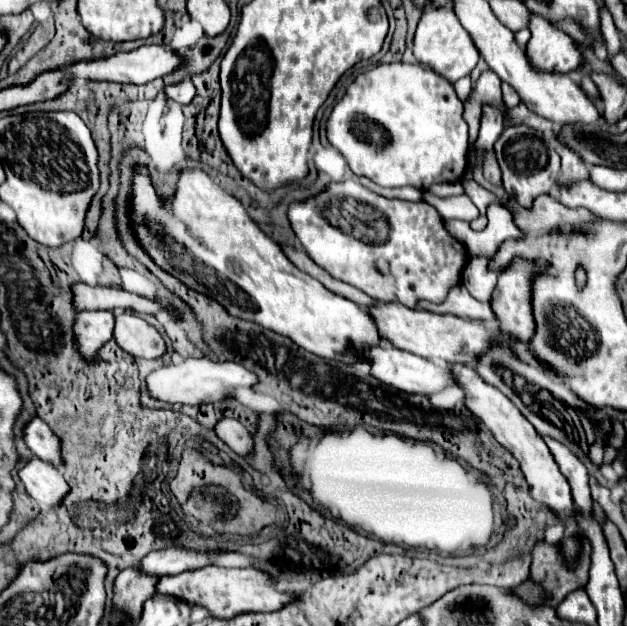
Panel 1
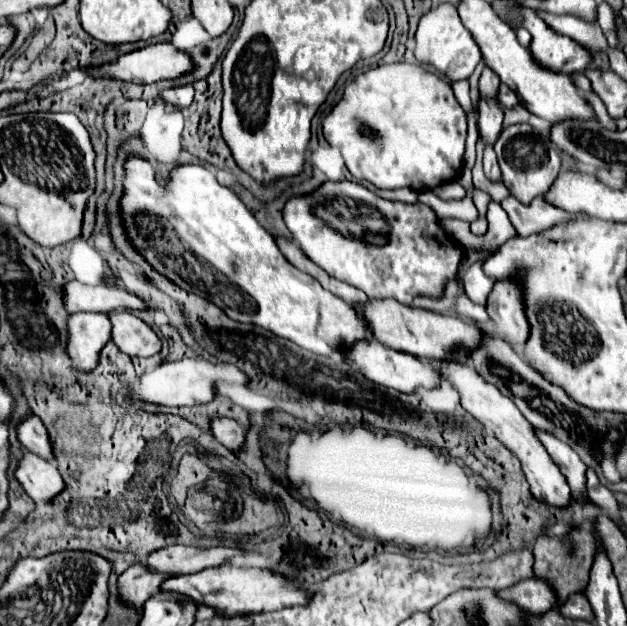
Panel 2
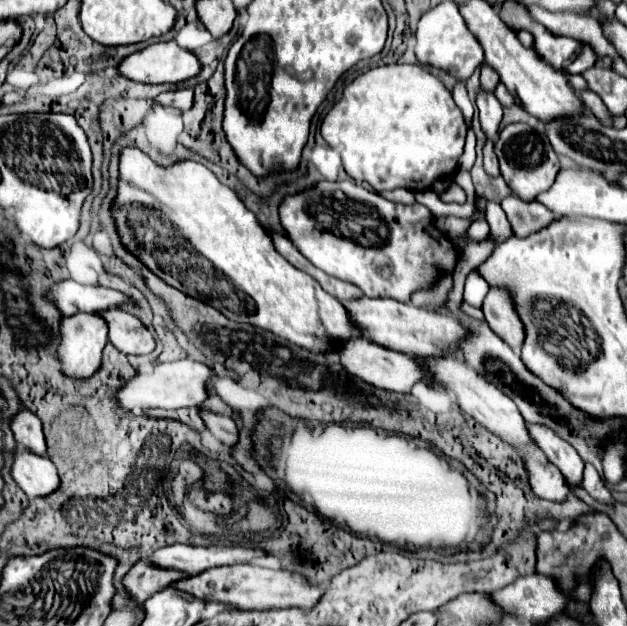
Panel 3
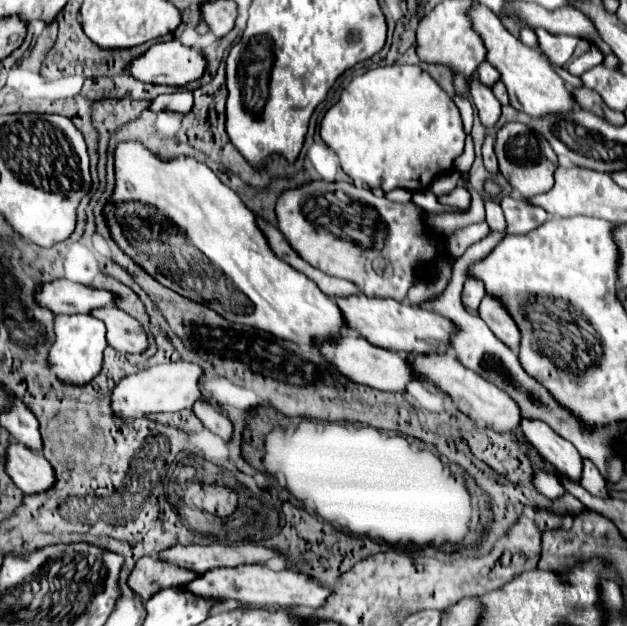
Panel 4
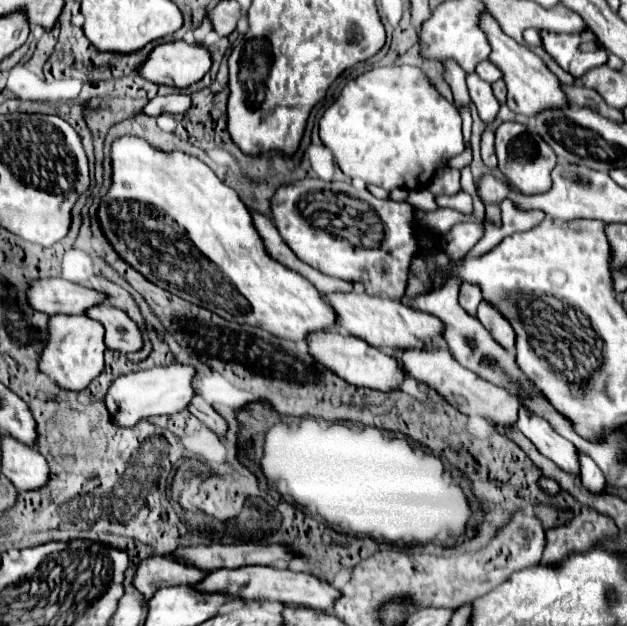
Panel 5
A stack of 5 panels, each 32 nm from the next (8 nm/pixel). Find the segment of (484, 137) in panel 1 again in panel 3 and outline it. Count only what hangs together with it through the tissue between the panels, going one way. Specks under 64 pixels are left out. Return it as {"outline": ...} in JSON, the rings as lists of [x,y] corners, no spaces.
{"outline":[[[480,88],[476,94],[476,106],[480,110],[482,130],[486,132],[486,136],[492,136],[492,140],[496,140],[498,130],[500,130],[500,120],[502,120],[500,102],[496,100],[496,96],[492,92],[486,92]]]}

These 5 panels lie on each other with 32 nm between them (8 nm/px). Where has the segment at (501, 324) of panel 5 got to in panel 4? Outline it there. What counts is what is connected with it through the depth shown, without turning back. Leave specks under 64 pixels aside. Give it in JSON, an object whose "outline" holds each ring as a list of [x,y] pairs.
{"outline":[[[484,296],[478,306],[478,316],[486,322],[486,326],[494,332],[500,342],[504,342],[510,350],[518,352],[520,334],[516,332],[516,324],[512,324],[512,318],[508,316],[508,312],[504,312],[498,300],[492,300],[492,296]]]}

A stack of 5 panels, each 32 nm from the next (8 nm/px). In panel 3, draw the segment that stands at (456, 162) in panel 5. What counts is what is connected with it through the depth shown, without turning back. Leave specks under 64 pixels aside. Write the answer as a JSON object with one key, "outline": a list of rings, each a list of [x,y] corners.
{"outline":[[[472,130],[467,131],[465,140],[464,153],[458,161],[459,169],[471,170],[476,160],[476,138]]]}

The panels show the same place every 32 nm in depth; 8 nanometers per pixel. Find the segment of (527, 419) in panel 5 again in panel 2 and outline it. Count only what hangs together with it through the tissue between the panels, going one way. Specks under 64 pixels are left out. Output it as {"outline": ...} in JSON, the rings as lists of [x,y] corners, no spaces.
{"outline":[[[534,428],[536,438],[540,440],[540,444],[544,446],[544,450],[548,452],[548,456],[552,458],[552,462],[560,468],[560,472],[566,476],[570,488],[572,488],[572,496],[578,502],[586,502],[586,464],[580,460],[580,456],[562,440],[558,440],[554,434]]]}

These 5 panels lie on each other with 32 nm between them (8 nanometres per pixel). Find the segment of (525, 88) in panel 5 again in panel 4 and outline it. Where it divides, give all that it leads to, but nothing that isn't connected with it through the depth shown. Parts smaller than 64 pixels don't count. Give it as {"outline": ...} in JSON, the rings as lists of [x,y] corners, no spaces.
{"outline":[[[480,4],[480,12],[476,12],[476,30],[484,36],[484,44],[488,44],[486,60],[494,68],[498,68],[498,72],[502,74],[502,82],[508,88],[512,108],[516,108],[518,112],[524,112],[528,116],[534,116],[534,118],[552,114],[552,112],[572,110],[574,98],[566,90],[562,78],[546,62],[546,58],[538,50],[524,46],[514,36],[508,36],[508,32],[504,32],[504,26],[500,24],[500,20],[496,20],[496,16],[492,16],[492,12],[488,12],[488,8],[484,8],[482,4]]]}

